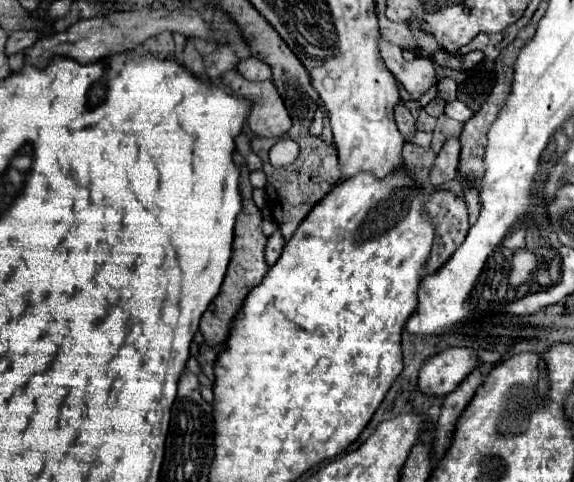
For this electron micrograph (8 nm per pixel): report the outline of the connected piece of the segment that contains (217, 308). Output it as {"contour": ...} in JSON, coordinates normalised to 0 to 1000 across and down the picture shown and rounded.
{"contour":[[[409,320],[409,336],[420,353],[420,411],[423,411],[423,436],[420,444],[413,448],[413,465],[409,465],[409,498],[406,498],[406,535],[402,535],[402,548],[399,548],[399,560],[392,568],[392,581],[389,581],[389,593],[385,593],[385,606],[382,614],[368,627],[368,635],[361,639],[361,647],[354,651],[350,660],[350,693],[357,697],[357,710],[364,718],[385,718],[395,710],[395,697],[402,689],[402,672],[409,664],[409,656],[416,651],[423,627],[427,627],[427,614],[437,606],[437,598],[444,598],[458,573],[465,568],[469,552],[462,544],[462,510],[465,510],[465,490],[458,485],[455,477],[455,440],[451,432],[444,427],[437,402],[441,402],[441,386],[434,378],[434,353],[420,328],[420,320]]]}

